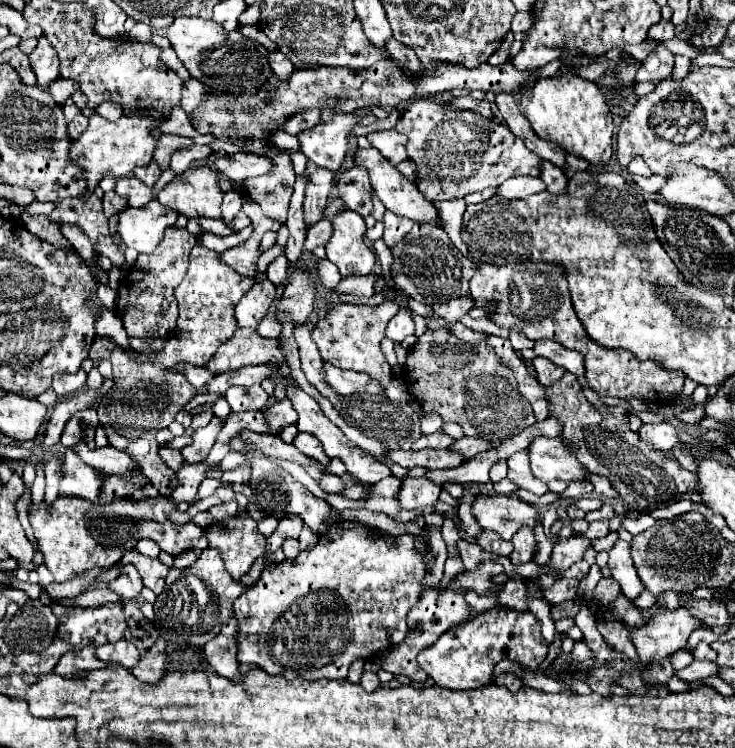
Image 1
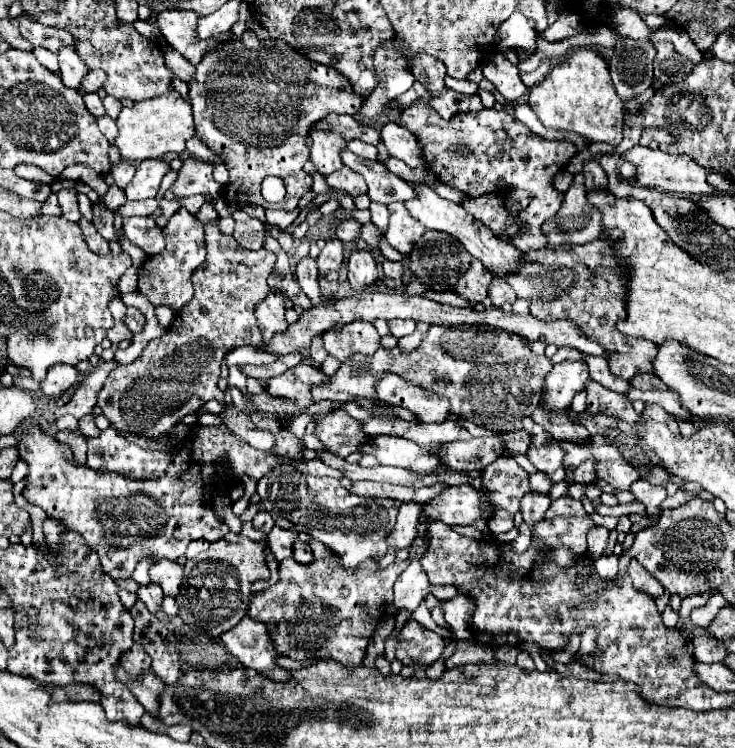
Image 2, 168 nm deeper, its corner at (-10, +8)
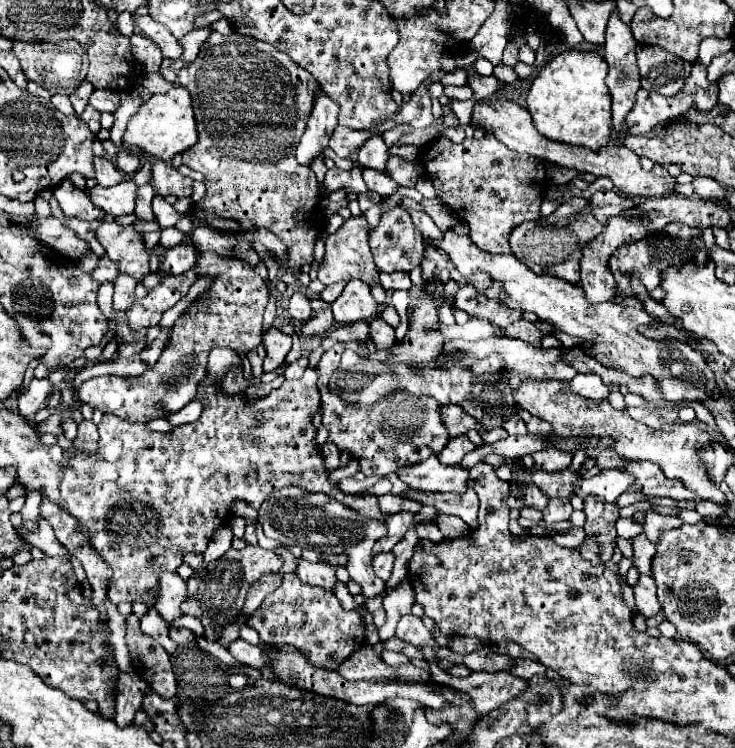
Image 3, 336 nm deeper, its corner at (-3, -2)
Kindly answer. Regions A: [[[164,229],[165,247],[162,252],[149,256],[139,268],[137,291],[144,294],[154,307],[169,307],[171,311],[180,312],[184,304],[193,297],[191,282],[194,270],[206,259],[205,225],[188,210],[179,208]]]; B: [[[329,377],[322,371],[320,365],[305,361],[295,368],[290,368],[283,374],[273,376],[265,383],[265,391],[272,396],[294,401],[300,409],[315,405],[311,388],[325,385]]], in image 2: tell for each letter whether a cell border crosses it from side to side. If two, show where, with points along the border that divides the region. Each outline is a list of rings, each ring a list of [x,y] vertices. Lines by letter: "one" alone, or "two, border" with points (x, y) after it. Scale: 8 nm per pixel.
A: one
B: one

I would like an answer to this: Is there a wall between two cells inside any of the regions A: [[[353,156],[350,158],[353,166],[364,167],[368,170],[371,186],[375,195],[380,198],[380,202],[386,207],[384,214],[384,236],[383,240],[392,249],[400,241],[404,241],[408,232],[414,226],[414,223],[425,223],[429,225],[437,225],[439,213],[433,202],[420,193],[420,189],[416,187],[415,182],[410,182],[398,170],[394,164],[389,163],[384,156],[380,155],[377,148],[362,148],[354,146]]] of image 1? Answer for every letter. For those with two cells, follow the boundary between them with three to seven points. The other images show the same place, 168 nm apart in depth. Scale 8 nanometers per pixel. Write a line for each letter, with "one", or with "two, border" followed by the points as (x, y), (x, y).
A: two, border (386, 210), (406, 215), (413, 223)

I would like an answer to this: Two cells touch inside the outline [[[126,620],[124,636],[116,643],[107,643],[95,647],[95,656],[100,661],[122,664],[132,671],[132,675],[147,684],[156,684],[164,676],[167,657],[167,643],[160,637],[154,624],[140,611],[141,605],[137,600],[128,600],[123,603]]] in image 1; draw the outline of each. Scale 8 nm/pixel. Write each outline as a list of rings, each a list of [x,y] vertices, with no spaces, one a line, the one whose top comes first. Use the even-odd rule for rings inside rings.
[[[137,600],[125,601],[123,606],[127,624],[123,638],[136,646],[140,656],[136,667],[131,669],[132,675],[147,684],[156,684],[165,673],[167,643],[140,611]]]
[[[123,637],[116,643],[95,647],[95,656],[100,661],[122,664],[129,669],[135,668],[140,659],[136,646]]]

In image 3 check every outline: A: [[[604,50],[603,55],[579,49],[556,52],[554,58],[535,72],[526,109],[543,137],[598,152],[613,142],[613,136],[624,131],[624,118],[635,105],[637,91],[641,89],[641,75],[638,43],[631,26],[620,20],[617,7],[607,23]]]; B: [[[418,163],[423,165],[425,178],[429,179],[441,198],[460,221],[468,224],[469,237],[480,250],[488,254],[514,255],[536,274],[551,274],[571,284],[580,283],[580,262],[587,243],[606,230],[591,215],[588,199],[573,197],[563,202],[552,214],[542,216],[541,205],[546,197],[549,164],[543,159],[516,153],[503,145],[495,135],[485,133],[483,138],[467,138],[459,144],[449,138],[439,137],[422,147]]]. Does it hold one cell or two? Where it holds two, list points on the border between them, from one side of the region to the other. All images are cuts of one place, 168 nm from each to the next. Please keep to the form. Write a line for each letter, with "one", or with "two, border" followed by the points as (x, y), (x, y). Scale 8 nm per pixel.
A: two, border (603, 55), (607, 65), (605, 85), (611, 99), (613, 135)
B: two, border (542, 216), (537, 220), (525, 221), (509, 234), (508, 241), (513, 254)

